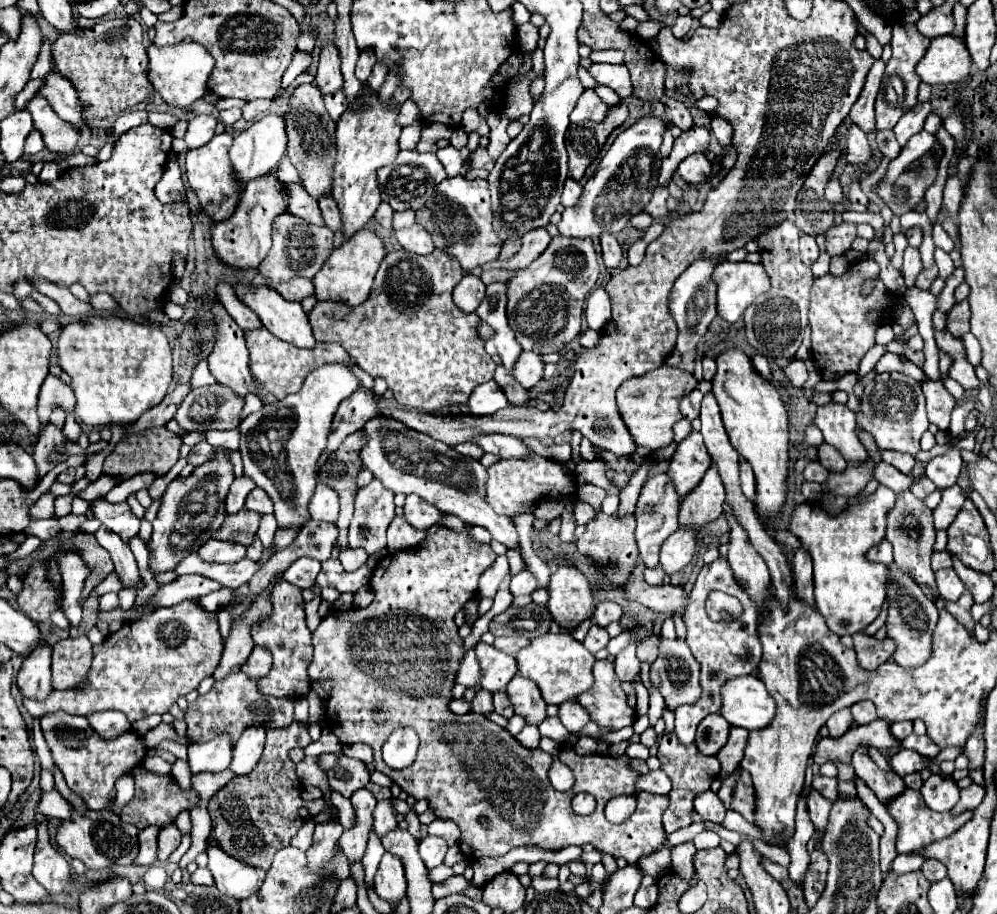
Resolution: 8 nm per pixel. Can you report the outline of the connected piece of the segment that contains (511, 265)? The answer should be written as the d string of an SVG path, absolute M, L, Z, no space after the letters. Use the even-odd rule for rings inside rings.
M535 228L535 230L527 232L521 240L523 240L521 250L509 262L501 262L497 259L484 264L482 266L483 269L515 270L515 268L523 268L523 266L527 266L531 260L535 260L547 248L547 244L551 242L551 236L549 236L549 232L545 228Z

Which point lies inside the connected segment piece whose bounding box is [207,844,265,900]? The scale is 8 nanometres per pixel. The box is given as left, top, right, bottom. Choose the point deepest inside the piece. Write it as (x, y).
(235, 879)

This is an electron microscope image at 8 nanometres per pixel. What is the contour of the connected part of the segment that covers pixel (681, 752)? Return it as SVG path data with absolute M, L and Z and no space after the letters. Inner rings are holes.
M665 734L661 744L659 744L659 754L657 758L661 760L661 770L671 778L673 782L673 790L669 792L669 808L665 810L663 814L663 828L667 834L675 832L677 828L683 828L683 826L689 826L691 824L691 810L693 810L693 798L699 794L699 792L705 792L713 780L719 778L719 760L715 756L707 758L703 754L699 754L697 746L691 744L691 746L683 746L675 734Z

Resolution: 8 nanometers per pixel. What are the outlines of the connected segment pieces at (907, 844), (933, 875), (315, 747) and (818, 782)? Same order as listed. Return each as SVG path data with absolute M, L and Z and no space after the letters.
M909 788L903 790L899 796L891 798L889 802L885 802L885 810L899 824L899 834L897 834L897 844L895 844L899 854L903 854L903 852L921 852L929 844L933 844L937 840L943 840L943 838L949 838L965 822L969 822L971 816L973 816L973 810L965 810L965 812L961 812L957 816L953 816L951 810L947 810L947 812L935 812L935 810L931 810L931 808L925 806L923 796L919 792L909 790Z
M927 858L921 866L921 872L929 882L937 882L937 880L943 880L947 876L947 868L943 866L943 862L939 862L935 858Z
M323 728L321 730L321 738L317 742L311 742L305 748L305 756L317 756L317 754L323 754L323 752L341 754L341 748L343 748L343 744L339 742L339 738L329 728Z
M815 776L813 778L813 788L819 790L829 800L837 800L837 778L825 778L825 776Z

